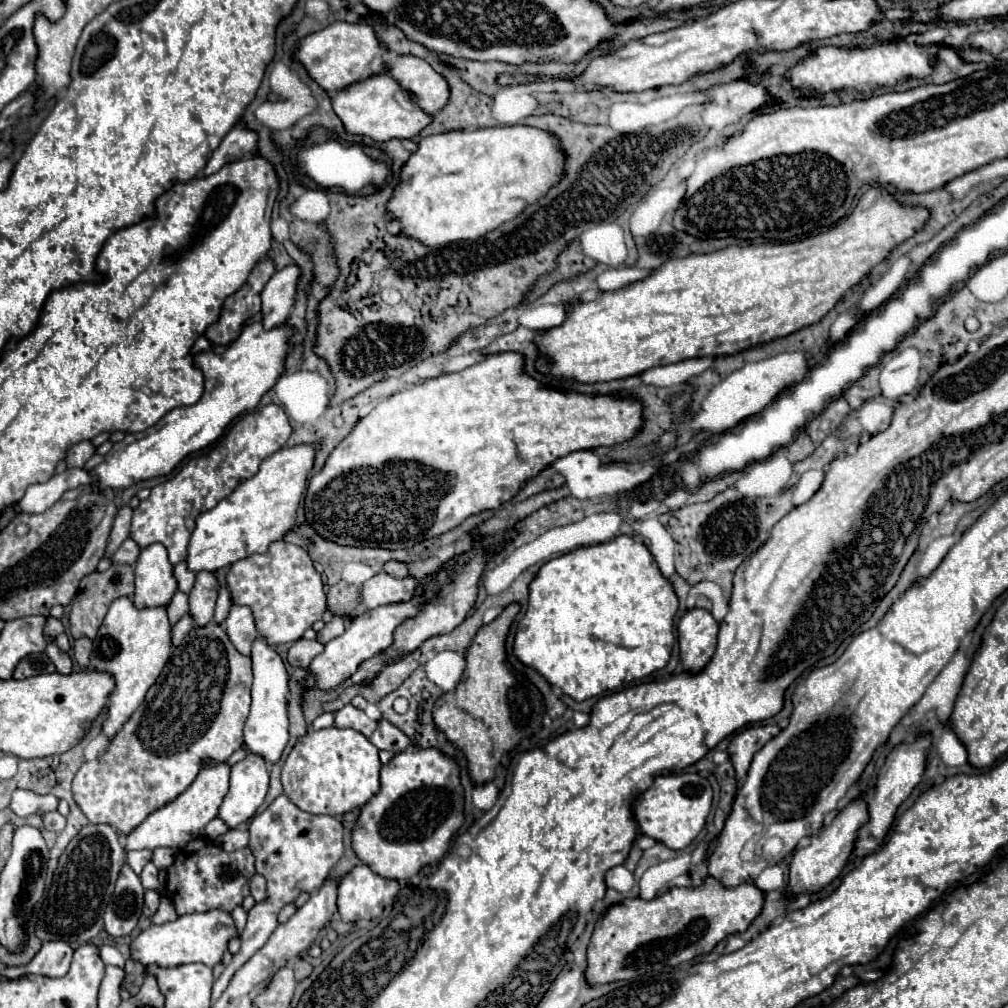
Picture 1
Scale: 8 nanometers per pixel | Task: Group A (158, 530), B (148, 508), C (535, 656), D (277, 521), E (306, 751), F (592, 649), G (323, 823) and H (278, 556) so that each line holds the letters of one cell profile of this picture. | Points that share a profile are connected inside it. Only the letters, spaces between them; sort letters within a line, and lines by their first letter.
A B
C F
D
E
G
H

